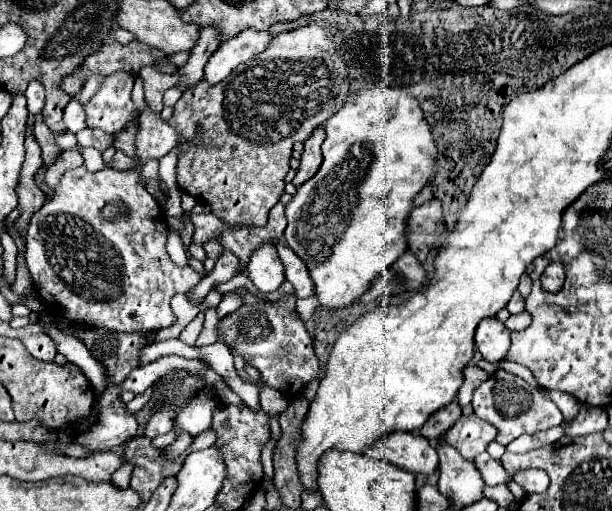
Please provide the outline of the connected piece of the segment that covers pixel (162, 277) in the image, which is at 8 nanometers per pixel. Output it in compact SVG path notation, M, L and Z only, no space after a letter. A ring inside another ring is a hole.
M151 109L143 111L139 117L139 127L135 135L135 167L127 171L103 169L89 173L83 165L71 171L65 171L55 197L31 217L27 229L27 249L25 259L33 277L37 293L49 307L55 307L67 321L79 323L85 327L101 327L109 331L157 331L171 327L177 317L169 307L169 299L175 293L187 293L201 281L201 275L191 267L179 267L171 261L165 251L167 241L167 223L159 203L145 191L143 185L143 165L151 159L161 159L177 145L177 133L169 127L161 115L155 115ZM123 201L129 217L113 223L99 219L99 209L105 203Z

